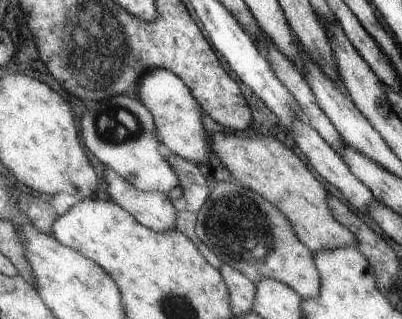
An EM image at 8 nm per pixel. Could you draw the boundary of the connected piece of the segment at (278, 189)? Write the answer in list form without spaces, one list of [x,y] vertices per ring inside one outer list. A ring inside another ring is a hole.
[[[214,132],[211,136],[213,137],[214,150],[212,156],[217,160],[217,163],[222,163],[226,167],[234,181],[238,180],[243,186],[254,190],[254,193],[277,206],[285,214],[298,239],[308,249],[315,252],[319,249],[331,250],[356,245],[354,234],[333,216],[330,205],[326,205],[326,191],[320,185],[320,181],[312,175],[312,171],[308,171],[308,167],[290,151],[290,148],[286,149],[284,147],[283,142],[272,136],[258,134],[255,136],[237,137],[236,135],[223,135],[220,132]]]

